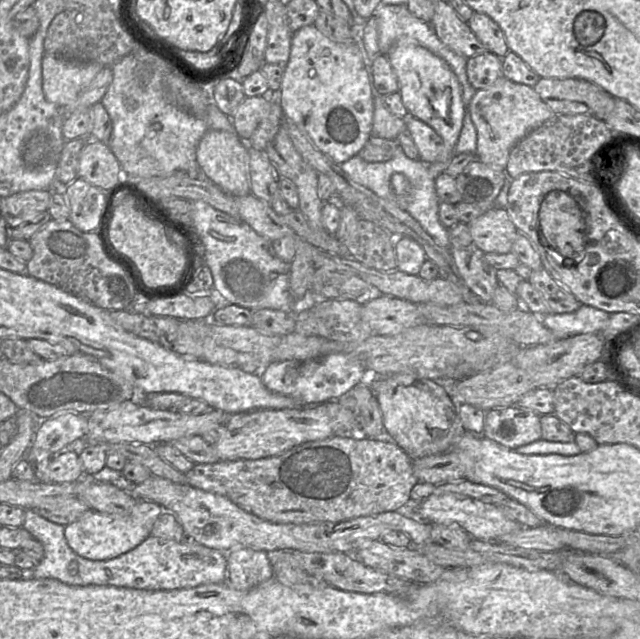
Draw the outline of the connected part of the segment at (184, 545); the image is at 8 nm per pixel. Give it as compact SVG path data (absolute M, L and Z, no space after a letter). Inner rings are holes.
M26 510L22 528L26 529L34 539L40 542L44 550L43 556L38 561L38 564L30 570L24 570L24 576L22 578L52 578L72 586L115 586L156 591L185 589L205 584L216 584L225 582L227 577L227 552L208 548L188 538L183 542L176 542L149 536L141 544L118 557L109 560L95 561L78 556L69 547L64 536L65 526L53 523L33 510Z

